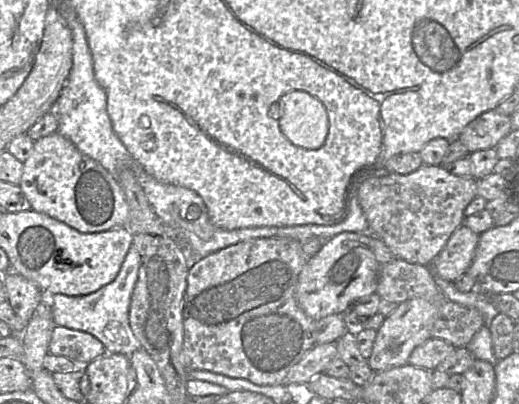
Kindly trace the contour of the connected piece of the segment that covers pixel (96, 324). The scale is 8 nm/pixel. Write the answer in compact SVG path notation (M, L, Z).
M132 245L115 279L98 291L76 297L46 295L51 307L53 326L89 333L102 343L106 353L122 354L129 358L136 350L142 348L133 335L128 320L131 296L138 279L140 264L140 254Z

